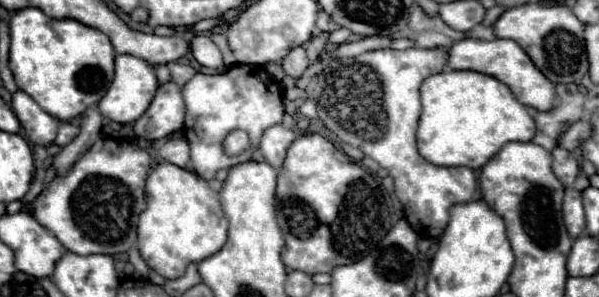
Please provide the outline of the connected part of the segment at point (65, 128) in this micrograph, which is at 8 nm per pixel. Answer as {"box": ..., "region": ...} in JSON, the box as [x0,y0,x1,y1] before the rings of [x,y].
{"box":[55,123,79,147],"region":[[[61,123],[57,137],[55,137],[55,145],[65,147],[67,143],[71,143],[77,137],[77,133],[79,133],[79,127],[75,123]]]}

